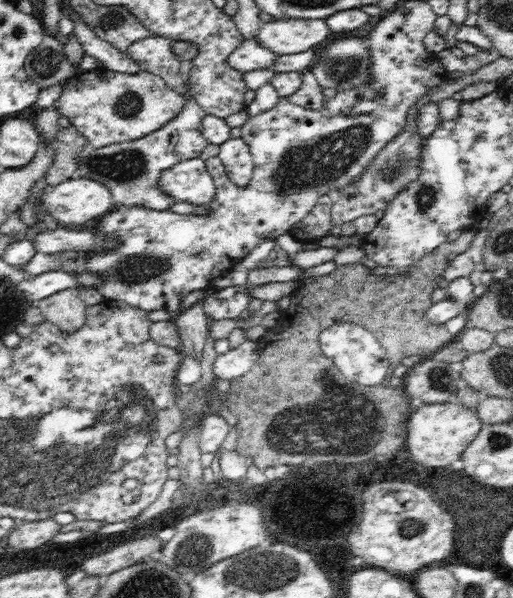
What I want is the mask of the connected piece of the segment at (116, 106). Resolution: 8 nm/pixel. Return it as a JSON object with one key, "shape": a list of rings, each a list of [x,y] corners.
{"shape":[[[99,67],[69,78],[54,105],[62,116],[69,118],[88,146],[100,148],[135,141],[160,130],[182,112],[185,101],[183,95],[172,90],[154,73],[140,69],[128,74]]]}

